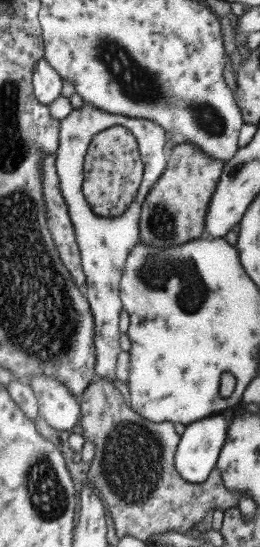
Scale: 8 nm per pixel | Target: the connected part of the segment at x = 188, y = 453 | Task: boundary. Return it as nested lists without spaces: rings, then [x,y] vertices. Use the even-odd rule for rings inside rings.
[[[220,413],[185,425],[173,455],[174,469],[184,481],[202,483],[208,477],[226,438],[226,428]]]

